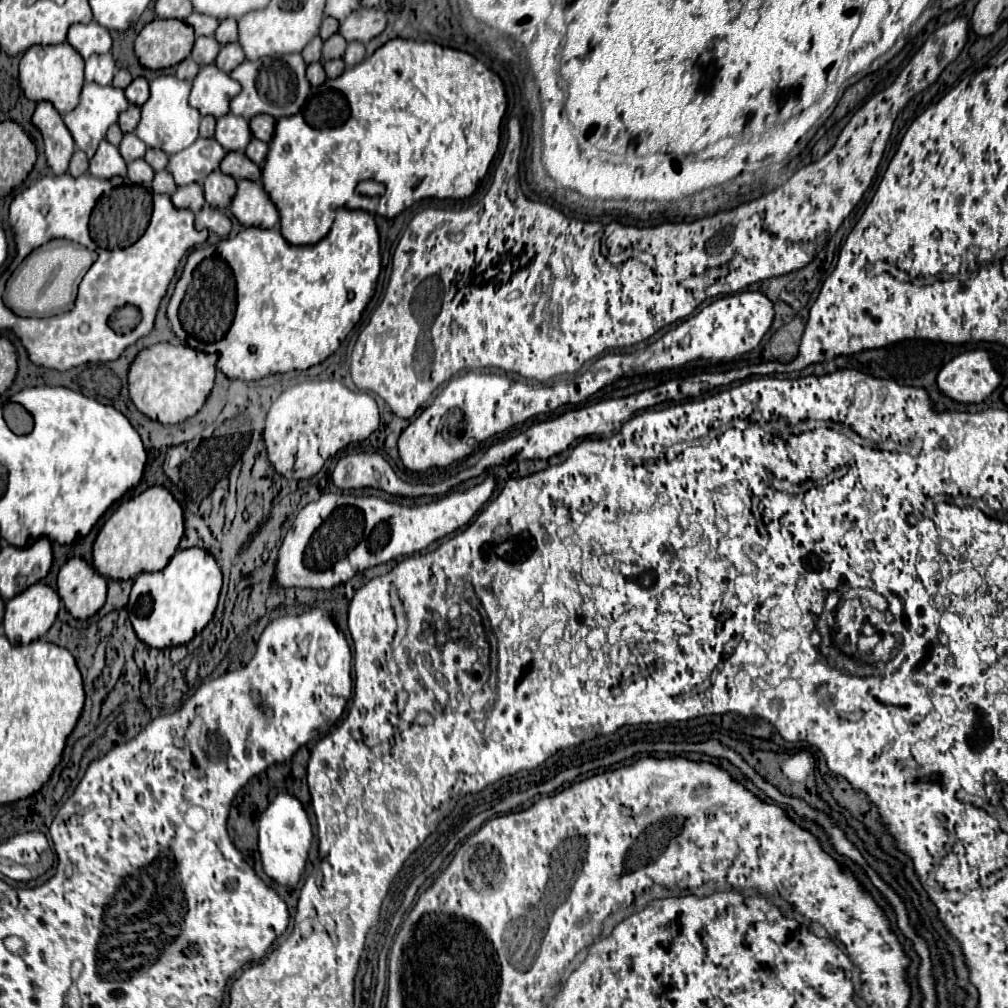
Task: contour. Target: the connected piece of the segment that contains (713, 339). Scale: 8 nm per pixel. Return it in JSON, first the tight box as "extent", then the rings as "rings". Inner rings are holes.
{"extent":[647,292,773,372],"rings":[[[743,292],[723,296],[705,306],[699,314],[689,316],[687,320],[677,324],[653,346],[649,346],[653,356],[647,360],[647,372],[683,366],[689,360],[697,358],[707,358],[713,363],[732,361],[745,352],[751,352],[761,342],[771,322],[773,322],[773,304],[763,292]]]}

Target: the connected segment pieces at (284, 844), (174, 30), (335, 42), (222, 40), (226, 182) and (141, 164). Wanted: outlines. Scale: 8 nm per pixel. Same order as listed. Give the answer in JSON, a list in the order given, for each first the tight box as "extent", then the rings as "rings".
[{"extent":[259,794,313,886],"rings":[[[279,794],[259,818],[259,854],[267,876],[281,886],[295,886],[307,866],[313,832],[303,804],[291,794]]]},{"extent":[135,20,195,70],"rings":[[[153,20],[135,40],[135,52],[149,70],[163,70],[183,62],[193,48],[195,34],[183,20]]]},{"extent":[323,34,347,60],"rings":[[[341,34],[331,36],[331,38],[323,44],[323,60],[335,60],[335,58],[341,58],[341,56],[345,54],[345,46],[347,46],[347,42],[343,40]]]},{"extent":[215,18,237,46],"rings":[[[227,18],[219,24],[219,28],[215,30],[215,38],[217,42],[223,46],[223,44],[229,44],[229,42],[235,42],[237,40],[237,20],[235,18]]]},{"extent":[203,170,237,208],"rings":[[[215,170],[211,172],[205,182],[203,182],[203,190],[205,190],[205,200],[215,206],[215,208],[227,208],[237,192],[237,184],[231,176]]]},{"extent":[127,158,155,184],"rings":[[[139,158],[139,160],[133,160],[133,162],[127,166],[127,176],[129,176],[135,184],[151,184],[155,172],[153,172],[153,168],[151,168],[143,158]]]}]

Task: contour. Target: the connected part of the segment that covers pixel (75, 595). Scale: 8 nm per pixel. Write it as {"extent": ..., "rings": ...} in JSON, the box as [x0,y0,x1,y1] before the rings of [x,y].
{"extent":[57,558,107,620],"rings":[[[71,558],[59,570],[57,592],[67,610],[75,618],[85,620],[105,604],[107,580],[105,576],[99,576],[99,572],[95,572],[95,568],[83,558]]]}

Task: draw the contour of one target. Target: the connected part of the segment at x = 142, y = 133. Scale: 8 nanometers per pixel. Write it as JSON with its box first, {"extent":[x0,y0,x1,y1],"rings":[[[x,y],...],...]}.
{"extent":[135,76,201,154],"rings":[[[159,76],[151,82],[151,96],[141,106],[141,122],[135,130],[135,134],[149,148],[159,148],[167,154],[175,154],[175,152],[191,146],[197,140],[201,114],[199,114],[199,110],[189,106],[189,102],[187,102],[189,90],[191,90],[191,82],[179,80],[177,76]]]}

